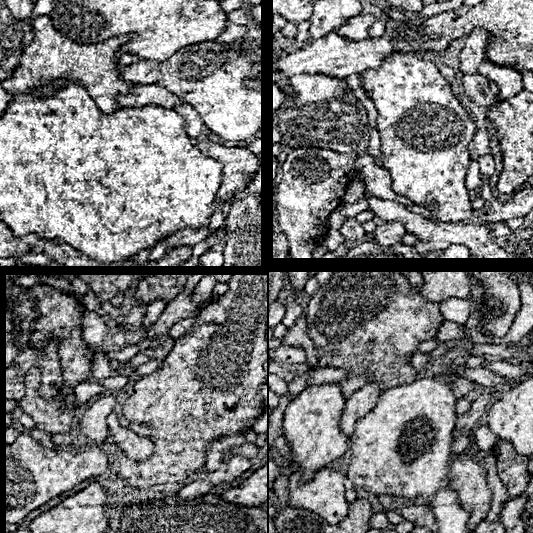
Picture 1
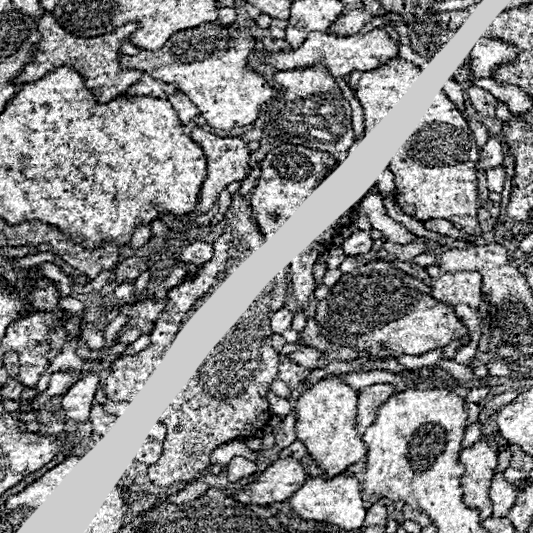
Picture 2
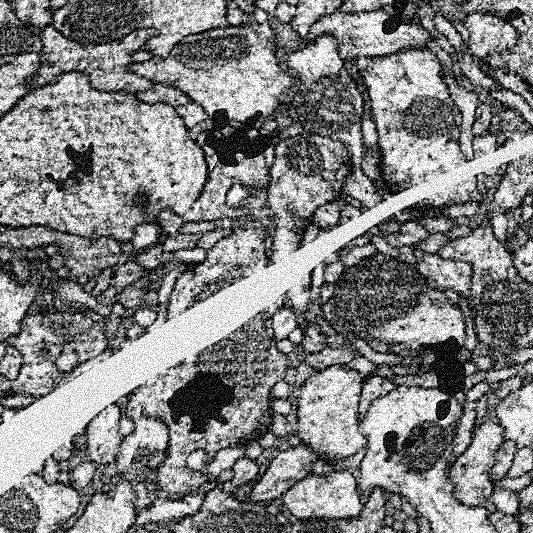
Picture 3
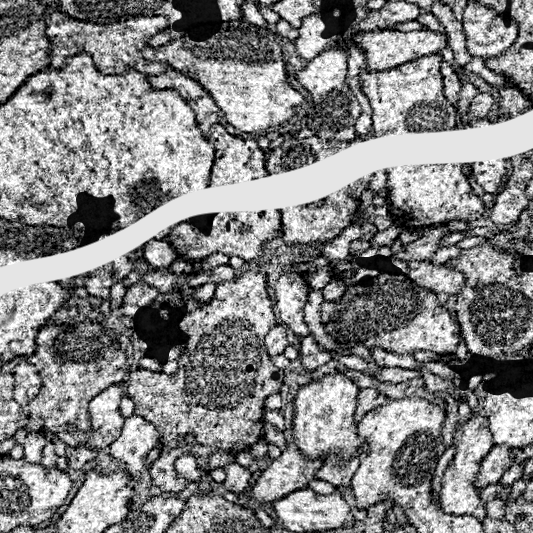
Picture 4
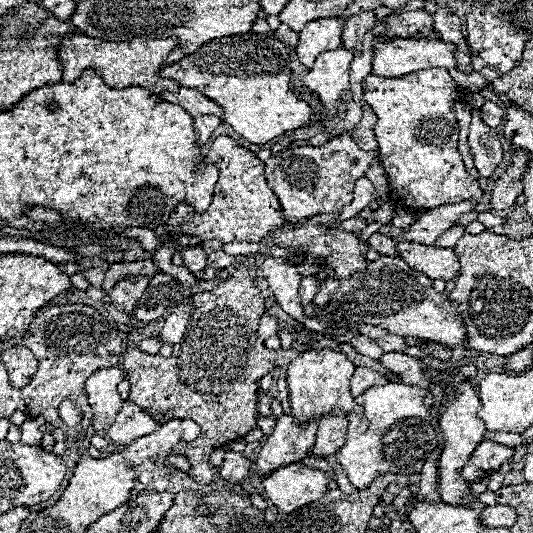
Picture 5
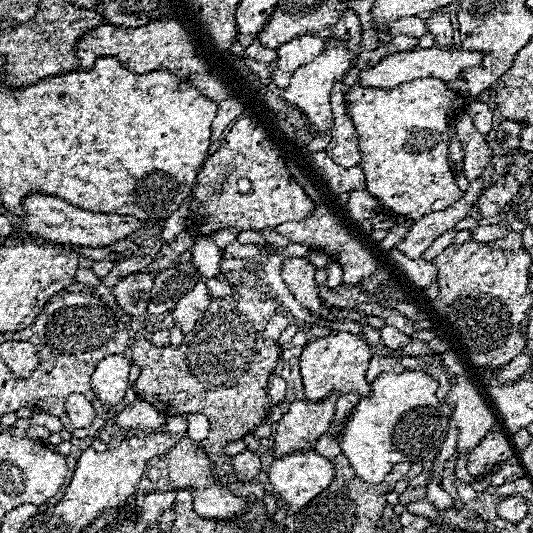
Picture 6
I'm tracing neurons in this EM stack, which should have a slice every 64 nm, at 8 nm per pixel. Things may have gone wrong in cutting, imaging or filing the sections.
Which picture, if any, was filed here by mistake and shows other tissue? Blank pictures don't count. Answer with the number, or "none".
none

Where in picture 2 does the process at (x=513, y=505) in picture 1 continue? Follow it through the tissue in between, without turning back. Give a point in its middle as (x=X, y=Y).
(x=521, y=515)

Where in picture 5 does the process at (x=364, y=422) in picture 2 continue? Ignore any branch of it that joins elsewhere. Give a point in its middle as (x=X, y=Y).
(x=364, y=377)

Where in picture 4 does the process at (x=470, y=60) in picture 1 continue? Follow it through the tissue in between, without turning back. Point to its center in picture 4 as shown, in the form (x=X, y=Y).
(x=489, y=34)

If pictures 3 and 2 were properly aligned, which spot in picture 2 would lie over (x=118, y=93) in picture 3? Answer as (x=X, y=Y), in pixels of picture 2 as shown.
(x=116, y=87)

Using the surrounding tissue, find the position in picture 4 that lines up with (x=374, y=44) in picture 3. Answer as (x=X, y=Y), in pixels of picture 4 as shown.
(x=376, y=60)

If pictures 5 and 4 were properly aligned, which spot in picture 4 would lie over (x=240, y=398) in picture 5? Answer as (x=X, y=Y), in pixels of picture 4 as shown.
(x=245, y=415)

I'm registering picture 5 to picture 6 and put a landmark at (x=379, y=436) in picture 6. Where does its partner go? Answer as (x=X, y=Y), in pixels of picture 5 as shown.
(x=366, y=445)

